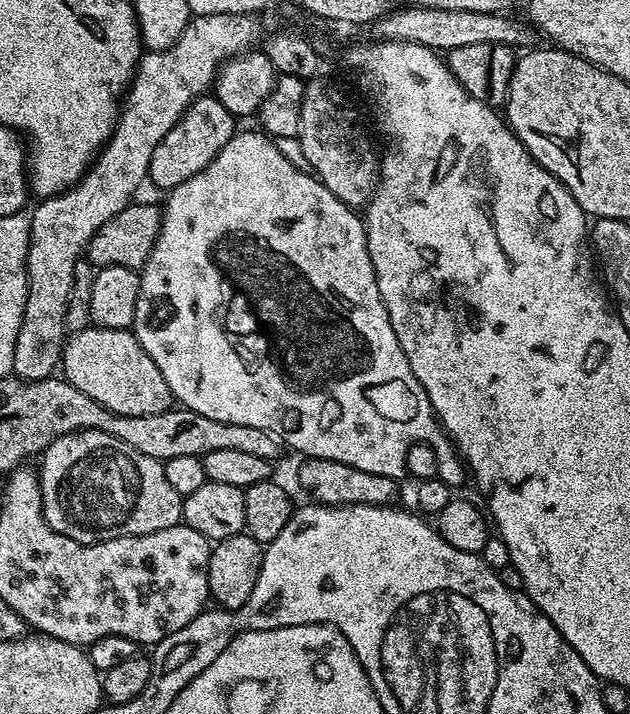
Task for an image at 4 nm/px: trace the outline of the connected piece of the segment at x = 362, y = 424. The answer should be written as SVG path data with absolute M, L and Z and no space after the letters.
M237 131L230 142L218 150L206 170L194 174L194 178L186 178L182 186L167 193L168 201L162 204L160 233L154 242L154 250L150 250L150 258L139 269L140 297L130 331L138 338L142 350L154 358L154 366L162 370L162 378L166 378L166 386L170 386L172 399L177 405L206 414L206 418L215 418L218 422L258 426L258 430L266 430L281 445L288 447L289 444L293 448L289 449L301 457L342 462L346 466L354 466L354 470L382 474L394 481L405 475L406 450L410 450L412 444L427 442L438 458L437 476L446 482L446 486L459 489L464 476L466 480L466 465L455 443L437 420L426 390L422 390L418 378L414 378L414 370L410 370L410 362L406 362L402 346L398 346L398 334L394 334L394 326L390 326L390 314L382 302L374 266L370 262L363 219L343 204L311 171L295 168L290 158L278 150L273 137L263 131L255 131Z

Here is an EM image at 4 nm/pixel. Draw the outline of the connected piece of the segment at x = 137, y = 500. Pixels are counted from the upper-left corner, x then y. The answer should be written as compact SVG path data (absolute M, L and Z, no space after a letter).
M98 430L71 432L50 442L50 446L39 457L38 475L46 522L58 530L58 534L74 538L74 542L97 544L123 536L154 534L181 523L184 514L183 499L178 490L170 486L161 461L149 458L134 450L134 446L126 446L126 442Z

